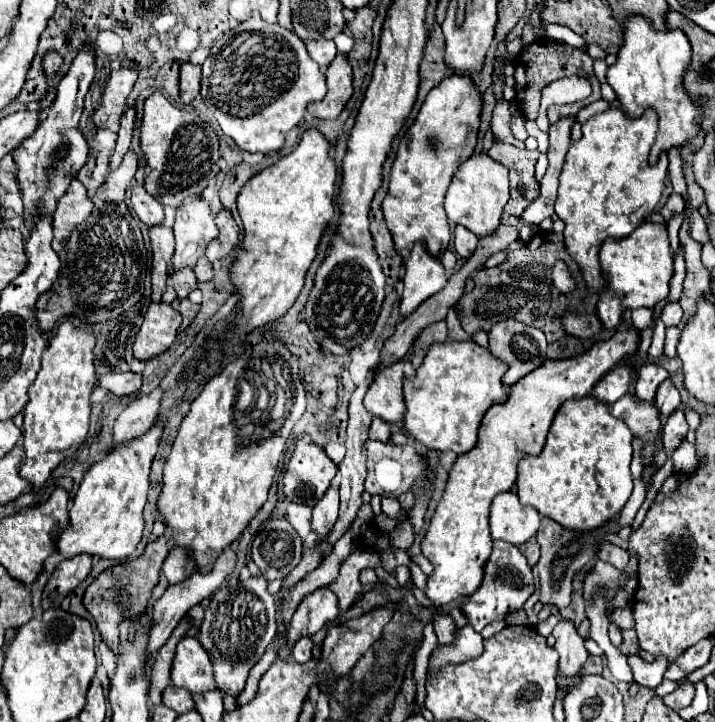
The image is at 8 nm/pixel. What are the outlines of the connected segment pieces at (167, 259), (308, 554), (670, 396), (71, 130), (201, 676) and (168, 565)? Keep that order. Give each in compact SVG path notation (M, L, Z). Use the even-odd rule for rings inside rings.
M153 226L149 228L149 238L151 238L151 248L153 248L153 274L151 274L151 284L153 284L153 302L161 302L161 296L165 292L165 284L169 278L169 264L173 258L173 230L169 226Z
M305 548L305 554L303 554L303 560L299 562L299 566L297 566L297 568L283 580L283 590L289 588L289 586L293 586L293 584L297 584L307 572L315 570L319 564L321 564L321 556L319 556L315 550Z
M667 378L665 382L659 384L657 394L655 394L655 406L661 410L663 416L669 416L673 410L677 410L681 406L681 396L679 396L677 388L673 386L671 378Z
M85 42L83 48L73 58L67 74L61 78L61 82L57 86L55 102L49 108L47 116L41 120L39 128L27 140L23 140L21 146L15 150L15 160L19 164L17 180L23 190L27 226L31 226L31 220L37 218L39 210L43 210L47 214L55 212L57 200L65 194L69 182L77 176L77 172L83 168L83 164L87 160L87 140L83 138L83 134L79 132L77 126L79 126L79 116L81 116L81 108L83 108L83 98L85 98L93 78L95 78L95 48L89 42ZM63 142L71 142L71 150L67 152L67 156L63 160L55 160L55 166L53 166L55 148L61 146Z
M185 636L179 640L171 680L175 686L187 688L191 694L217 690L213 680L213 664L197 638Z
M171 548L169 556L163 562L163 576L167 580L169 586L183 582L187 576L191 576L195 568L195 562L191 562L191 558L187 558L183 548Z

